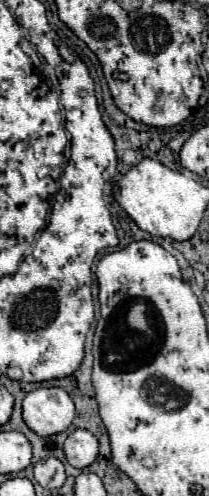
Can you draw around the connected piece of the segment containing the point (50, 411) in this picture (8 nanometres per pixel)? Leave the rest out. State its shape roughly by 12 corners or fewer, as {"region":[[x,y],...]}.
{"region":[[37,388],[23,400],[23,420],[39,436],[73,422],[63,388]]}

